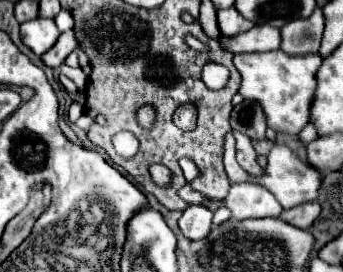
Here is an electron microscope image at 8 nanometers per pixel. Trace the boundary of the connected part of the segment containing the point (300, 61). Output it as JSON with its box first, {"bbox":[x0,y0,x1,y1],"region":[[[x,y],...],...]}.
{"bbox":[234,51,320,133],"region":[[[284,51],[234,55],[234,65],[242,75],[240,93],[244,95],[244,99],[252,99],[262,105],[268,127],[286,133],[300,133],[300,129],[310,121],[308,115],[316,91],[316,71],[320,63],[320,55],[290,57]]]}

